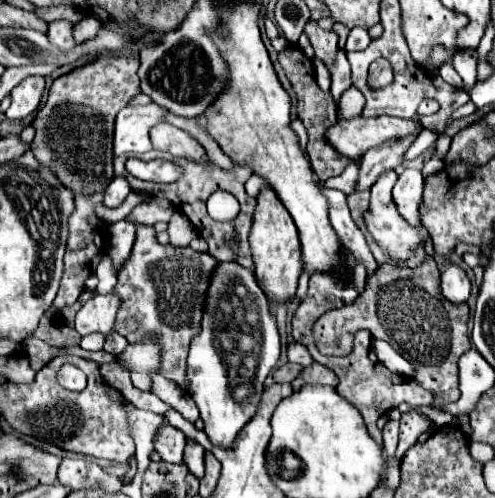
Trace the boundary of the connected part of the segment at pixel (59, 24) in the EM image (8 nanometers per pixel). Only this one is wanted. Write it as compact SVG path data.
M60 19L60 21L54 21L48 25L48 39L56 45L56 47L62 47L62 49L70 49L74 47L74 37L72 37L72 29L74 29L74 23L72 21L66 21L66 19Z

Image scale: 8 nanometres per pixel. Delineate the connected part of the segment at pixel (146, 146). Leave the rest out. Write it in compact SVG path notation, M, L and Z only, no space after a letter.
M156 103L148 105L128 105L116 117L116 131L114 131L114 155L122 155L128 151L150 151L152 143L148 131L166 121L168 111L158 107Z

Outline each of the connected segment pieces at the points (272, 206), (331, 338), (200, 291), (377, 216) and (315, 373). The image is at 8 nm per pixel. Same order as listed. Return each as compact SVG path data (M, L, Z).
M266 187L258 197L250 231L250 249L254 259L254 273L262 291L276 303L288 303L296 293L298 277L302 273L302 249L298 241L298 229L290 213L286 207L282 207L280 199L270 187Z
M428 257L416 269L380 265L378 271L366 281L364 293L358 295L358 299L352 305L346 305L346 307L340 307L340 309L330 309L318 319L318 323L314 323L312 337L314 337L314 343L318 345L318 351L322 355L344 357L344 355L348 355L352 351L354 331L368 329L374 339L388 341L406 361L410 361L414 365L414 381L420 387L432 391L432 395L434 395L432 407L440 409L442 405L458 401L458 397L460 397L460 389L458 389L458 359L460 359L462 353L466 353L472 347L466 323L468 323L468 305L464 303L462 307L458 307L458 305L450 303L442 295L438 267L436 267L434 259Z
M138 223L136 241L128 263L118 273L114 293L122 299L122 307L116 315L116 331L134 343L140 339L136 331L126 329L126 319L132 317L140 325L140 331L158 335L162 343L162 369L160 375L186 389L186 355L190 339L200 331L200 317L204 307L204 293L210 283L210 275L216 267L216 259L208 253L196 253L190 247L176 249L160 245L156 231L150 225Z
M388 171L384 175L380 175L380 179L372 185L372 197L370 197L370 207L364 213L364 223L370 231L370 235L378 241L378 245L382 247L382 251L394 259L398 265L404 265L410 257L414 257L414 251L426 243L428 239L428 231L422 225L410 225L402 215L398 215L398 209L392 201L392 187L396 183L398 175L394 171Z
M314 363L314 365L306 367L306 369L302 371L302 375L292 383L294 391L298 391L304 383L322 383L322 385L336 387L336 385L338 385L338 379L336 379L336 375L334 375L328 367L322 367L320 363Z

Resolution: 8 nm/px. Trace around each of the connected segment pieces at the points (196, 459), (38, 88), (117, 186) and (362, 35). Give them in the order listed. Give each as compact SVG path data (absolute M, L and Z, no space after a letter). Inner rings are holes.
M186 439L186 449L184 449L184 463L190 467L190 471L202 479L204 475L204 447L192 439Z
M26 77L12 89L12 105L6 111L8 119L24 119L38 109L44 95L44 77Z
M114 177L114 179L112 179L112 183L108 185L106 193L104 193L104 201L102 201L102 203L104 203L106 207L110 207L110 209L120 207L128 193L130 193L130 185L128 185L124 179Z
M356 27L356 29L350 31L344 49L346 49L346 51L362 51L362 49L368 47L368 43L370 43L370 35L368 35L368 31L362 29L362 27L360 27L360 29Z

